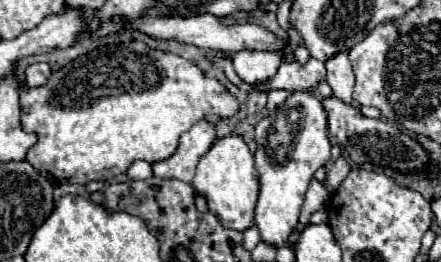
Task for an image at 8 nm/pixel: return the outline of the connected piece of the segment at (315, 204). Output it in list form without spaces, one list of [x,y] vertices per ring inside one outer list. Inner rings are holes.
[[[312,179],[310,185],[308,185],[308,191],[306,191],[306,197],[304,197],[304,205],[302,205],[302,213],[300,213],[300,223],[308,225],[310,215],[312,215],[314,211],[324,209],[326,203],[328,203],[328,199],[330,199],[328,189],[326,189],[320,181]]]

